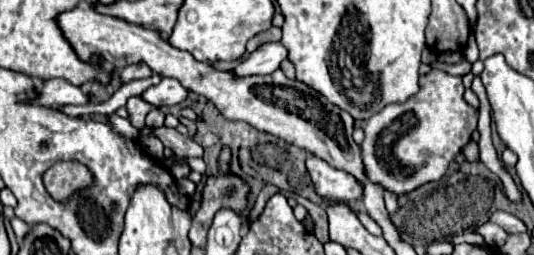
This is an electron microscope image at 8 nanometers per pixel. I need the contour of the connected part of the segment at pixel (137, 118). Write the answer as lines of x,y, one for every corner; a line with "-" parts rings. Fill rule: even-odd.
140,95
128,99
126,109
128,109
128,113
130,113
130,121
132,121
132,125
134,125
136,129
144,127
144,117
148,115
150,107
152,107
152,105
150,105
148,101
144,101

